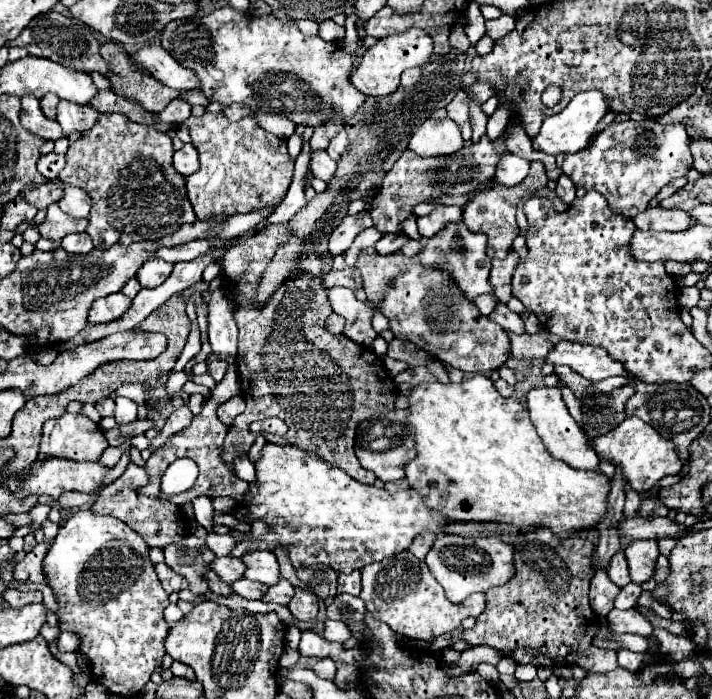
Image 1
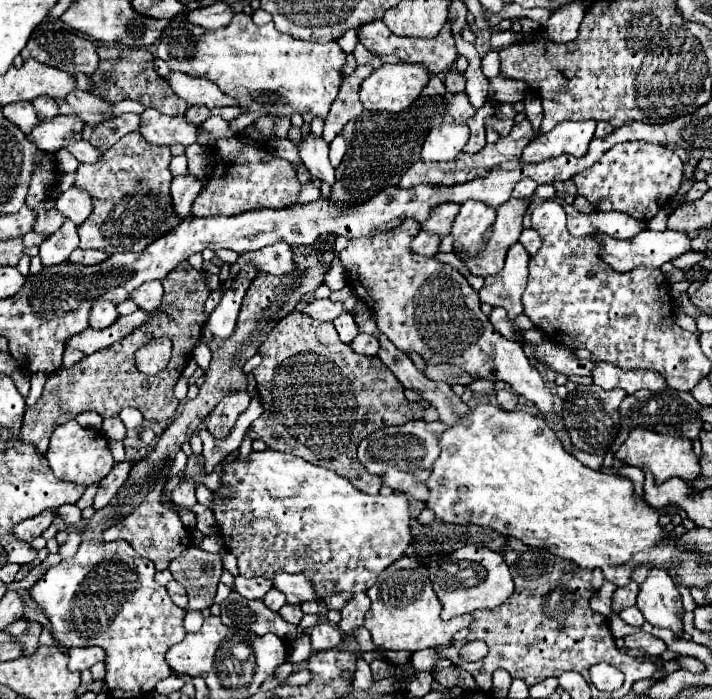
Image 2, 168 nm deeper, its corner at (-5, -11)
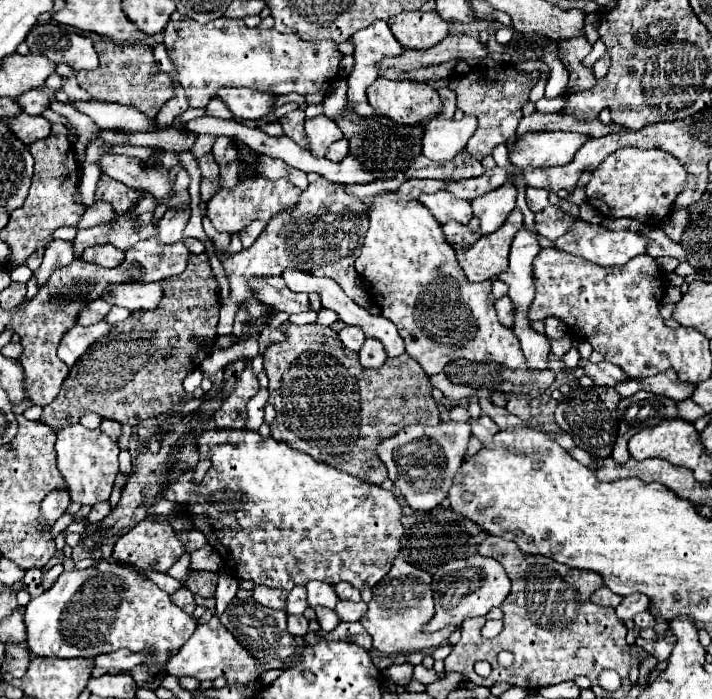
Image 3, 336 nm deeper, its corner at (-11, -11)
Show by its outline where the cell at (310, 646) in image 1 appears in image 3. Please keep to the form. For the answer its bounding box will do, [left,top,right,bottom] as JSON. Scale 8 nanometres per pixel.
[313,607,341,631]

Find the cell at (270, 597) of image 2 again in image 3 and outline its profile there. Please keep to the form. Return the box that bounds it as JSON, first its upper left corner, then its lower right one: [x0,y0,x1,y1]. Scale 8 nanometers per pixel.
[287,585,307,615]

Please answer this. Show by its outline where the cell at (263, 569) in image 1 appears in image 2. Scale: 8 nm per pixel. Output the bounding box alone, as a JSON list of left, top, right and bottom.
[273,573,317,605]

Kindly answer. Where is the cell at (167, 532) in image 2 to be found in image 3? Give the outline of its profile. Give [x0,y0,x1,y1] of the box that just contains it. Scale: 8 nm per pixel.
[113,521,185,573]

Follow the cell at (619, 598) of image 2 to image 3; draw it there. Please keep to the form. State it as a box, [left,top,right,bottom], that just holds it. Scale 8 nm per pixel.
[615,593,649,619]

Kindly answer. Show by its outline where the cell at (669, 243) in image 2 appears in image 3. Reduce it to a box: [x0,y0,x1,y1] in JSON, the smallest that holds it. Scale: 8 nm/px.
[555,221,647,267]

